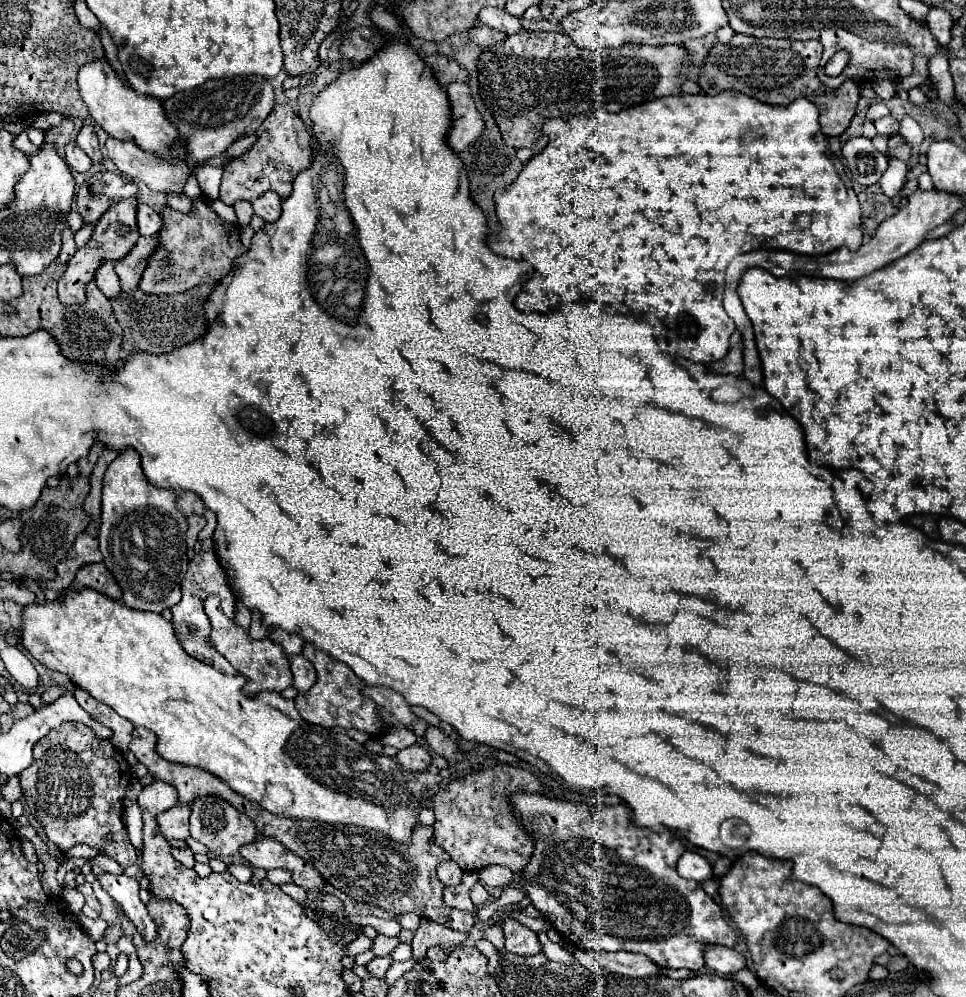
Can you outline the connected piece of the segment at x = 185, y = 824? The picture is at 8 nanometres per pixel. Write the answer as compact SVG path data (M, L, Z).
M177 804L167 812L161 812L157 816L159 828L167 840L187 840L189 834L189 806Z

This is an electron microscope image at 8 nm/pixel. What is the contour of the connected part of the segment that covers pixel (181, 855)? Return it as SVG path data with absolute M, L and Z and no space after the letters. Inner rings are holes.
M173 848L173 858L177 862L181 862L183 866L189 866L189 868L193 868L193 864L195 864L193 852L189 848Z

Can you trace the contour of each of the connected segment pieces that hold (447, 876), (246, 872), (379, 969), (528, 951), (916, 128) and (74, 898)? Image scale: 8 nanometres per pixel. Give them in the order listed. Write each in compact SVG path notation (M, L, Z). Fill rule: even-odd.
M447 860L447 862L443 862L443 864L437 866L437 876L439 876L439 880L445 886L453 886L453 884L459 884L461 882L463 870L453 860Z
M229 864L229 872L239 880L239 882L249 882L253 878L253 872L245 864Z
M391 956L373 958L373 960L367 964L367 970L369 970L369 974L375 976L375 978L385 978L385 972L389 970L391 964L393 964L393 958L391 958Z
M507 918L503 924L503 934L505 934L505 950L509 954L517 954L517 956L535 956L543 950L537 934L533 930L529 930L527 926L523 926L521 922Z
M905 114L903 116L903 120L901 120L901 130L899 130L899 134L909 142L909 146L917 146L917 144L921 144L923 142L923 130L921 130L921 126L909 116L909 114Z
M65 886L65 888L63 888L61 900L67 904L67 908L69 908L73 914L79 914L79 912L81 912L81 908L83 908L83 904L85 904L83 894L81 894L79 890L75 890L75 888L69 888L69 886Z

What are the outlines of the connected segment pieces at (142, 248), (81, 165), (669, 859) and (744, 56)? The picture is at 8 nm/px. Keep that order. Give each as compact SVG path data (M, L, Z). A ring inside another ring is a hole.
M139 236L137 238L137 244L131 248L129 256L123 256L121 260L117 260L115 264L115 272L121 280L121 288L125 292L129 290L135 290L139 286L139 280L141 280L141 272L153 252L157 244L157 238L151 236L151 238L145 238L145 236Z
M75 142L65 146L65 160L69 168L77 172L87 172L93 166L93 160L89 160L89 156L85 156L85 152L81 152L81 148L77 148Z
M513 794L511 796L511 804L517 810L517 816L521 816L525 828L533 834L537 846L535 852L523 872L525 878L521 878L521 886L527 890L533 906L537 910L543 912L543 916L557 928L557 932L575 948L591 948L591 950L607 950L607 952L619 952L619 950L627 950L627 952L641 952L645 956L649 956L655 964L663 966L663 968L689 968L689 970L699 970L699 948L703 944L723 944L723 946L735 946L737 944L737 930L729 926L729 922L725 920L725 914L721 910L721 906L701 888L699 882L693 880L685 880L677 874L677 860L683 856L685 846L679 838L675 838L669 830L663 832L653 832L649 828L641 828L635 826L629 820L631 810L625 804L617 804L617 806L589 806L583 802L565 802L565 800L553 800L541 794Z
M709 34L689 40L685 48L693 50L693 70L697 70L695 78L699 78L699 70L703 68L699 86L703 88L705 94L721 94L725 90L737 90L741 94L757 98L759 102L773 106L785 106L797 98L807 98L821 108L819 124L825 136L841 136L855 114L861 84L857 84L857 80L849 80L841 84L841 88L831 90L817 78L819 60L823 54L823 46L819 40L799 42L799 40L773 40L735 34L729 44L721 44L713 34Z

